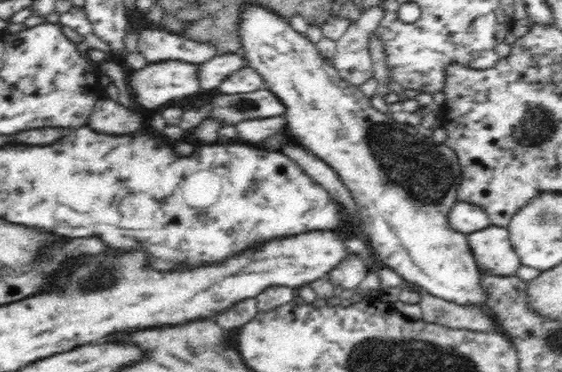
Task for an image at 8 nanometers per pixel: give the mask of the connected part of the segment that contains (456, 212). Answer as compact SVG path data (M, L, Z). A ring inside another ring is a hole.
M458 201L448 214L449 226L461 234L471 234L490 226L490 218L483 208Z

